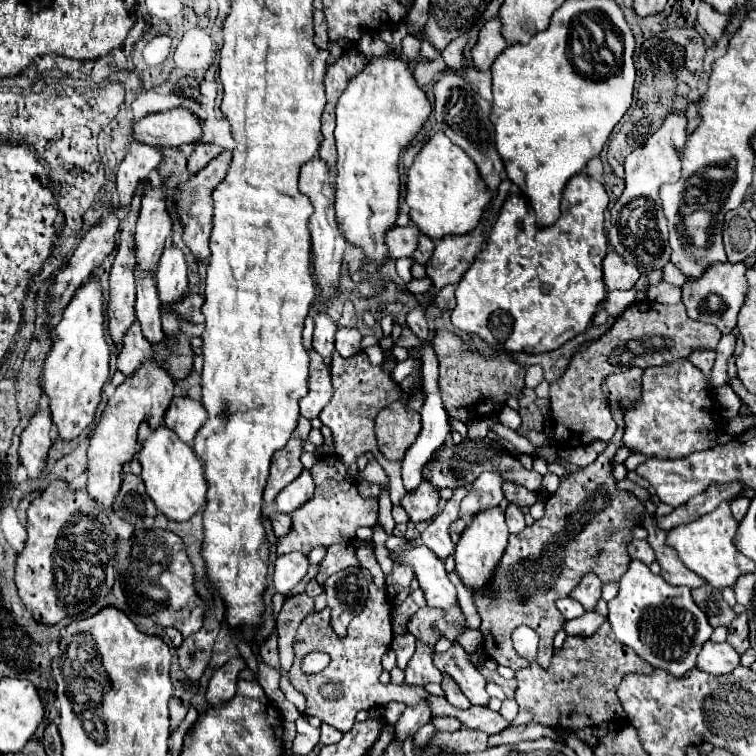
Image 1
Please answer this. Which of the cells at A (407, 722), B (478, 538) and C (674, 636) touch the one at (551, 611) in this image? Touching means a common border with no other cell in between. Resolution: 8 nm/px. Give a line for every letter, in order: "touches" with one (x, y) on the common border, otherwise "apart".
A: apart
B: touches (495, 569)
C: touches (625, 571)

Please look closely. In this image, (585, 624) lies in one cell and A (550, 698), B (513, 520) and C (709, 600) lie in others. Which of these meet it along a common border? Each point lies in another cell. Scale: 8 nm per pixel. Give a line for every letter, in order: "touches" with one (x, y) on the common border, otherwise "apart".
A: touches (586, 634)
B: apart
C: apart

